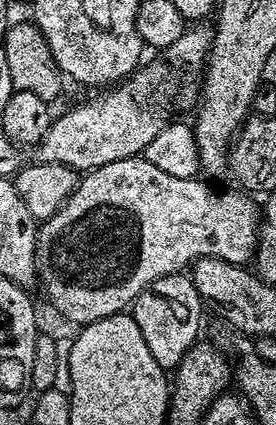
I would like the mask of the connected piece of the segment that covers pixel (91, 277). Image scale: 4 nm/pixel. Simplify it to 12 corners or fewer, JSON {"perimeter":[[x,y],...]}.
{"perimeter":[[151,166],[86,171],[37,230],[63,319],[124,313],[204,256],[248,265],[259,204]]}

